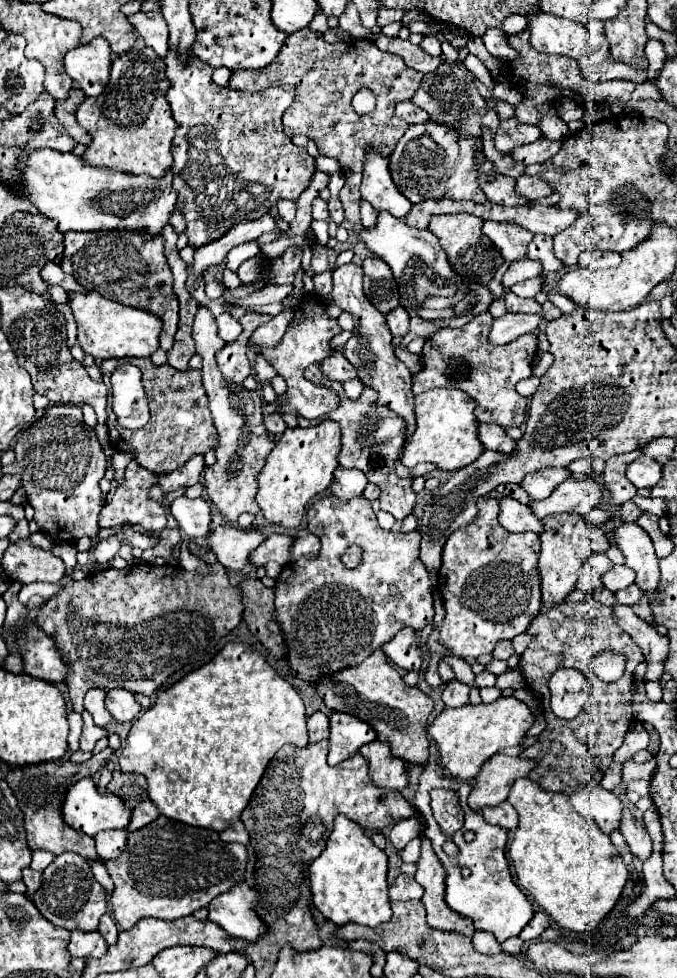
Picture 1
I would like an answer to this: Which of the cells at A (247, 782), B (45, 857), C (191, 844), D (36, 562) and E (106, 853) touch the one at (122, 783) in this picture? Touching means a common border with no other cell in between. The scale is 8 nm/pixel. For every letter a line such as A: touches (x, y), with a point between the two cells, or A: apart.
A: touches (140, 774)
B: apart
C: apart
D: apart
E: apart

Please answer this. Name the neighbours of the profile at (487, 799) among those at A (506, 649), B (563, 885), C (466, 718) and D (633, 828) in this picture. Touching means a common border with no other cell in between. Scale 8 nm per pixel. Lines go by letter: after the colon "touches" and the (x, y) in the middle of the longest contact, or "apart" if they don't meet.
A: apart
B: touches (512, 785)
C: touches (482, 765)
D: apart

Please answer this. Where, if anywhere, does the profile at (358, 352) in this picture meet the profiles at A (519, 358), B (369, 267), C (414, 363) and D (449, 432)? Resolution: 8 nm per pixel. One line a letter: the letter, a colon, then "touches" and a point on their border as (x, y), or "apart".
A: touches (411, 385)
B: touches (366, 295)
C: touches (401, 362)
D: touches (414, 417)

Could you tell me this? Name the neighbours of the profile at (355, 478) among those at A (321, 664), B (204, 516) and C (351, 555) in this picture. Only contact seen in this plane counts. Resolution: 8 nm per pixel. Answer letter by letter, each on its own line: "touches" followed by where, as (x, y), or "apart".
A: touches (344, 499)
B: apart
C: apart

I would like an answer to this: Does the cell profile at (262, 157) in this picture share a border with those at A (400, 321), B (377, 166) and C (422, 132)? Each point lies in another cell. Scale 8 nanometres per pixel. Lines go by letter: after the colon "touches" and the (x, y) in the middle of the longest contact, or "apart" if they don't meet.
A: apart
B: apart
C: apart

